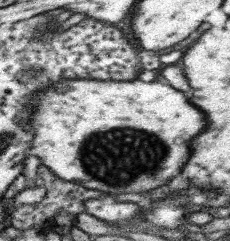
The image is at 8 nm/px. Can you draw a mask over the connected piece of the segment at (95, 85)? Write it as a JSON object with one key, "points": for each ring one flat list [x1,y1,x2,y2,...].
{"points":[[83,78,63,79,53,85,48,85,35,95,34,107,30,109,30,119,27,125,33,129,33,137,29,155,39,157,59,179,68,182,78,182,87,189,95,189,105,194,142,193,157,189,177,177,189,157,191,139,197,137,205,127,205,115,189,103,189,99,171,85,154,80,145,82,131,81,101,81]]}

